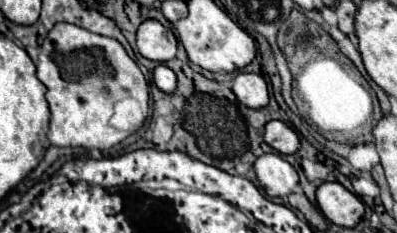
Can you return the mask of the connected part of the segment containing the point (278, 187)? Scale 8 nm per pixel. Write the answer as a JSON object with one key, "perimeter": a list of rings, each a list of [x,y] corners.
{"perimeter":[[[277,153],[261,155],[255,161],[255,173],[259,179],[259,185],[269,197],[285,197],[295,191],[299,183],[297,171]]]}

